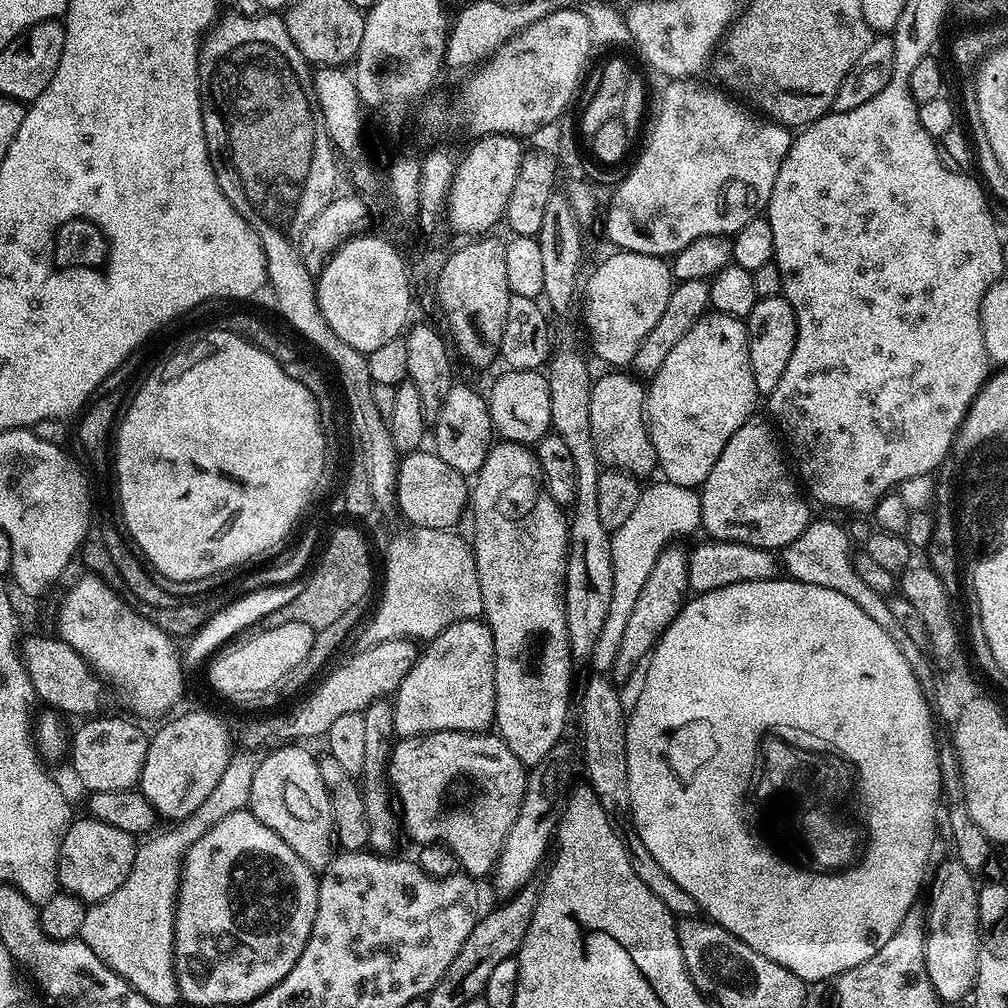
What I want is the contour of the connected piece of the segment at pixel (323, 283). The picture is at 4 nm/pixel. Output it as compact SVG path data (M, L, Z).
M360 234L360 242L351 238L344 240L316 280L316 301L330 330L334 330L342 342L365 354L401 335L409 323L408 311L414 308L407 266L401 249L391 242L388 238L378 242L378 234Z

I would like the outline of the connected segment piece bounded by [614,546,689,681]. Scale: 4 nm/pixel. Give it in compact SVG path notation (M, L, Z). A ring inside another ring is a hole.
M669 546L664 549L663 554L654 562L654 570L650 570L650 578L646 578L646 586L642 586L642 594L638 594L638 602L630 614L630 622L626 624L626 634L622 634L622 646L618 646L618 658L614 669L617 681L626 679L631 674L632 667L651 653L660 635L668 629L670 622L674 622L685 603L684 592L689 591L688 552L676 547L680 546Z

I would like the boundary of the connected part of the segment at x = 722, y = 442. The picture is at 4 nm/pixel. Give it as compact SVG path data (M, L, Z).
M709 311L686 330L682 342L670 350L666 362L652 373L650 383L646 388L646 420L650 425L659 471L663 479L678 486L699 489L710 470L714 470L714 462L718 462L718 454L722 454L734 430L757 411L758 393L754 386L754 370L750 370L747 323L721 312Z

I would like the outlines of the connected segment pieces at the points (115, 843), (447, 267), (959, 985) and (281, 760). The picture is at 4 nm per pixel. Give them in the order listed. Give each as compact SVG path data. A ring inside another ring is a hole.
M91 818L83 819L73 819L62 838L56 863L56 878L63 891L91 906L114 894L114 890L118 890L118 886L126 882L134 866L138 840L122 830L114 830L114 826L106 826L104 822Z
M484 234L479 238L469 240L472 240L469 244L464 244L461 248L454 249L448 257L443 257L435 281L436 292L442 314L448 318L452 334L463 354L476 364L488 364L492 359L495 361L499 357L502 330L506 330L506 310L509 308L510 298L513 296L510 286L506 282L505 241L503 239L495 240L492 234Z
M957 858L944 860L931 873L932 889L924 922L924 965L926 974L941 1001L956 1004L973 995L978 974L980 949L980 915L978 883L974 872Z
M284 742L279 746L273 747L271 749L272 753L270 753L264 761L259 761L259 763L256 764L256 769L254 770L254 782L250 782L250 798L248 799L247 811L251 812L254 818L258 818L258 822L262 822L262 826L270 826L270 830L274 830L274 834L278 834L278 838L282 838L282 842L286 842L286 846L290 846L290 850L294 850L294 854L298 854L298 858L302 858L302 862L306 862L306 866L310 866L314 870L322 870L330 861L332 861L332 857L334 855L334 829L332 826L332 811L330 810L330 798L328 797L328 791L322 782L322 774L320 773L320 760L317 759L317 757L312 757L312 752L308 748L311 747L305 746L300 742Z

